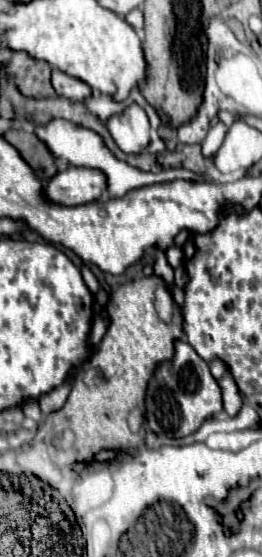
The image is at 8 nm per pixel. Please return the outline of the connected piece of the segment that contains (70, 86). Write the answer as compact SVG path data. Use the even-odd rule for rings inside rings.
M53 69L51 83L53 83L55 93L69 101L85 101L91 95L89 85L83 85L83 81L75 81L75 77L67 77L67 73L59 69Z

